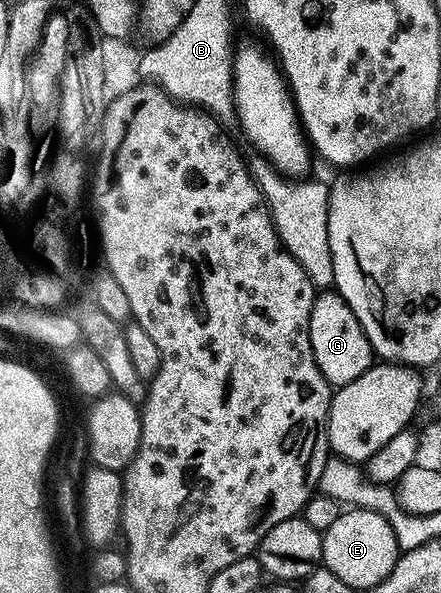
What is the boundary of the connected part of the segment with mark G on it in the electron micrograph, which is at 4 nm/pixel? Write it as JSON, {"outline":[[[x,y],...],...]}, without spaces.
{"outline":[[[328,289],[316,296],[309,318],[309,336],[311,349],[315,353],[315,361],[323,373],[323,377],[334,388],[347,385],[355,381],[369,367],[374,366],[375,356],[364,329],[359,325],[355,313],[343,301],[343,297],[336,290]]]}

